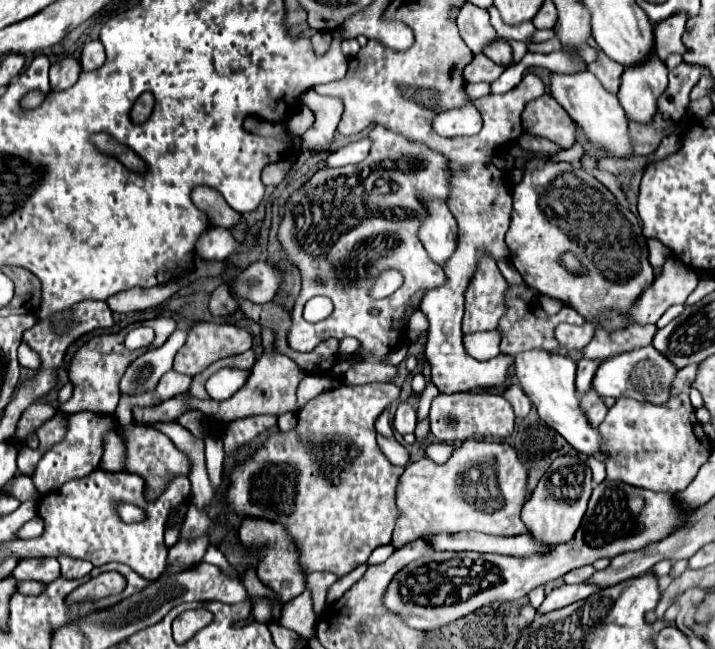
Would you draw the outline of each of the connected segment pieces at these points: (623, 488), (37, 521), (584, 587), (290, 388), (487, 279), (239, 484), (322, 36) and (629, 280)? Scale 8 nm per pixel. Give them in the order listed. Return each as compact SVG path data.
M605 479L595 487L587 515L575 537L557 545L551 555L531 555L531 559L513 559L493 553L439 553L433 551L423 559L409 563L387 589L385 603L391 611L403 615L405 623L415 629L439 629L465 615L497 601L517 601L531 589L555 581L565 573L591 565L601 557L637 551L649 543L661 541L687 523L697 509L683 507L673 493L657 493L633 487L621 481Z
M35 517L31 519L29 523L23 525L23 529L19 529L19 539L35 539L35 537L41 537L43 535L43 519L41 517Z
M579 583L579 585L561 585L557 589L553 589L545 601L541 603L541 607L537 609L539 613L547 613L547 611L553 611L557 607L565 607L565 605L571 605L575 601L581 601L581 599L587 599L589 595L597 593L599 587L595 583Z
M263 327L261 337L263 337L263 355L257 359L247 387L241 387L227 401L218 402L211 401L211 399L201 401L201 399L191 397L189 405L193 409L199 409L205 415L209 415L211 421L219 423L221 427L225 427L229 421L235 421L235 419L241 419L241 417L251 417L251 415L261 415L261 413L283 415L283 413L291 411L291 407L295 407L295 387L305 377L305 371L299 371L299 367L287 355L275 351L275 331L271 331L269 327Z
M483 259L475 279L471 279L471 289L467 289L465 295L463 331L477 333L495 329L509 309L507 289L507 281L501 275L495 259Z
M375 383L367 387L343 385L315 397L311 405L297 415L299 423L295 431L271 433L255 457L233 471L231 487L227 491L227 505L241 515L283 523L295 543L299 543L307 573L333 571L343 577L357 565L367 563L375 547L391 541L395 519L399 517L395 487L403 475L403 469L391 465L381 453L375 431L375 421L379 415L397 399L399 387L393 383Z
M319 31L319 33L315 33L313 37L311 37L311 41L313 41L313 49L315 49L315 53L325 53L327 51L327 47L331 45L331 33L323 33L323 31Z
M531 159L527 163L521 183L513 187L513 215L505 243L511 249L515 269L529 287L559 299L585 319L597 315L599 307L629 307L631 299L655 279L647 261L647 239L641 233L639 219L627 207L621 207L603 183L571 163L549 163L547 159Z

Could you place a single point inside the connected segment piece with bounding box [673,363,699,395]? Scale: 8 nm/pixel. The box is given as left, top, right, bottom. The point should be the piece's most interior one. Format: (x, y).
(686, 376)

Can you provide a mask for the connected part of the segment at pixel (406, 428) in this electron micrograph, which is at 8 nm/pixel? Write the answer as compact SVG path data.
M408 401L401 402L395 413L395 421L393 421L395 431L399 431L401 435L405 435L405 433L414 433L416 425L416 411Z

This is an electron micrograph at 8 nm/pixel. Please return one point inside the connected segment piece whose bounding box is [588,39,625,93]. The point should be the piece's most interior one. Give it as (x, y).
(608, 72)

